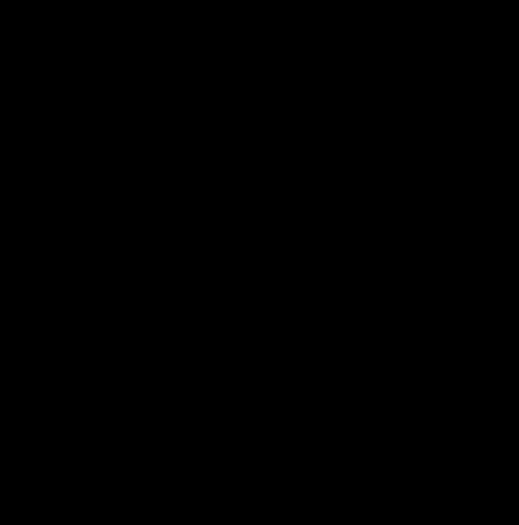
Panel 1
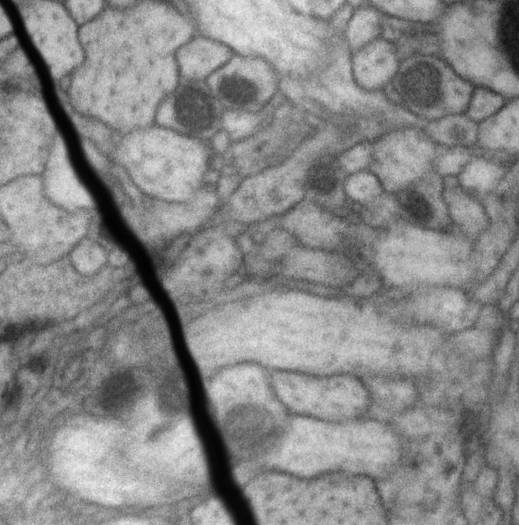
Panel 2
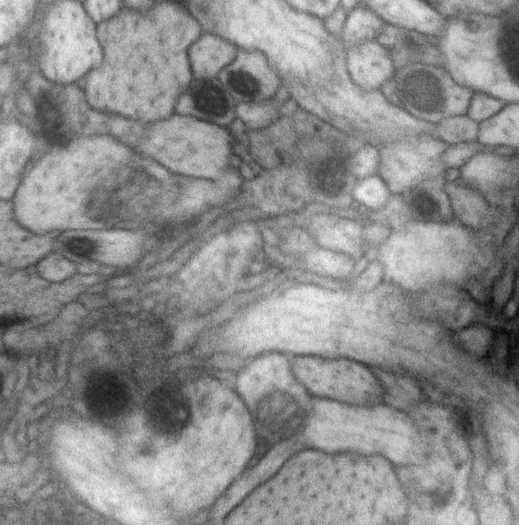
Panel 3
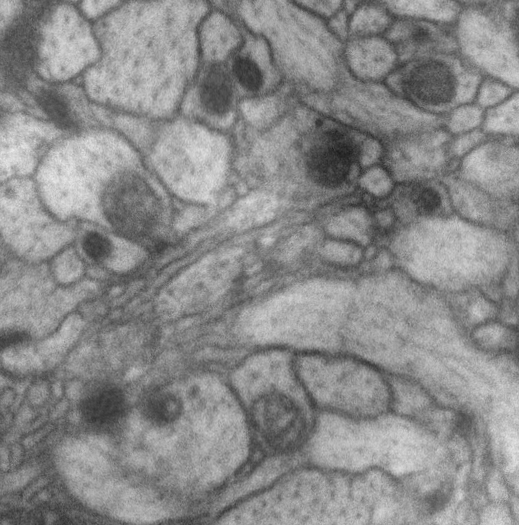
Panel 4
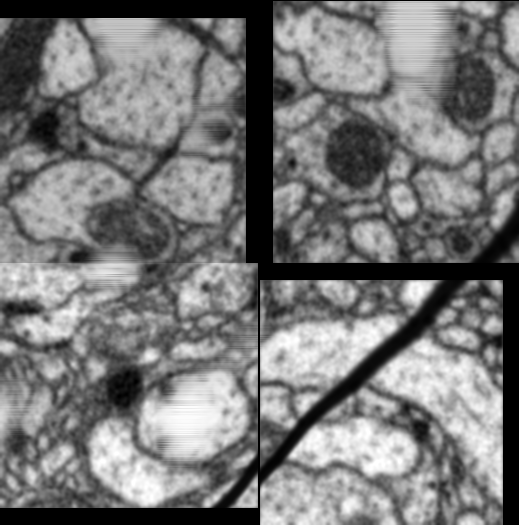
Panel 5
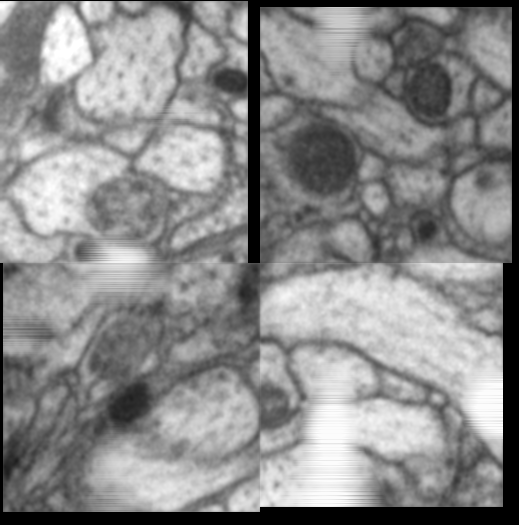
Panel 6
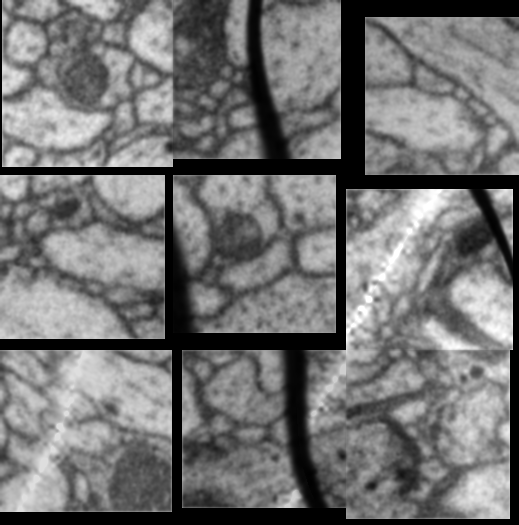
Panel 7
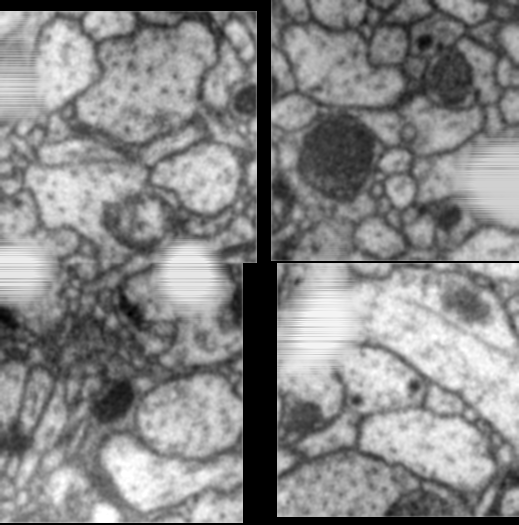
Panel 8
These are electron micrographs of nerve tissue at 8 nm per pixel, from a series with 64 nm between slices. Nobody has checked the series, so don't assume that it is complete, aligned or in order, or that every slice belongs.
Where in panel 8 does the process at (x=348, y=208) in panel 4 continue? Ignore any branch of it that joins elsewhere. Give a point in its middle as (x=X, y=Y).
(x=371, y=234)

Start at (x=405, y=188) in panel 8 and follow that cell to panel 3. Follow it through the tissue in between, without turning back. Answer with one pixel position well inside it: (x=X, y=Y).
(x=372, y=191)

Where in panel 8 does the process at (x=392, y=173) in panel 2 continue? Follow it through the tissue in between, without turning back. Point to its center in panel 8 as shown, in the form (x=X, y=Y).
(x=440, y=176)

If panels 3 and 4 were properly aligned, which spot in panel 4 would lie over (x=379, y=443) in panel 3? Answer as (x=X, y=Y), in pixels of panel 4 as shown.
(x=378, y=456)

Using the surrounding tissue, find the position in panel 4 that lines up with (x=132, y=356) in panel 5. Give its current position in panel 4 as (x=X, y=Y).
(x=116, y=375)

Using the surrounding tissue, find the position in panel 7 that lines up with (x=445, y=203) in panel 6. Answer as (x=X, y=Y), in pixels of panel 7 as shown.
(x=88, y=179)

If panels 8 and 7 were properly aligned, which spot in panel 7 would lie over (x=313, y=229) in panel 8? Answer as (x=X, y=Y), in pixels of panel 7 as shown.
(x=466, y=396)

